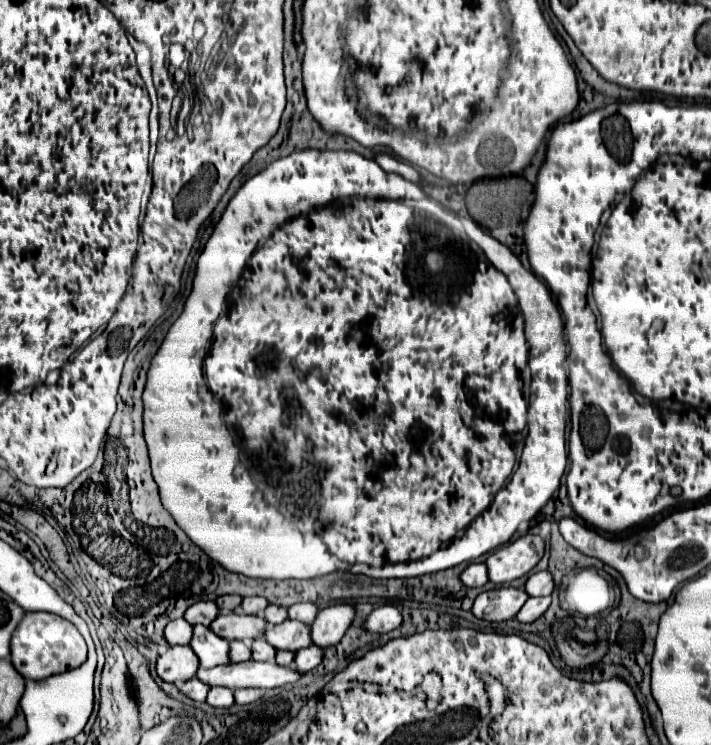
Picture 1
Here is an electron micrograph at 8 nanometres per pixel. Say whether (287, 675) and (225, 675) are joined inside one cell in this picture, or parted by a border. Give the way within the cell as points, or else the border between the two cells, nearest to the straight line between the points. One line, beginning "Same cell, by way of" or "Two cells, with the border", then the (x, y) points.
Same cell, by way of (256, 673)

